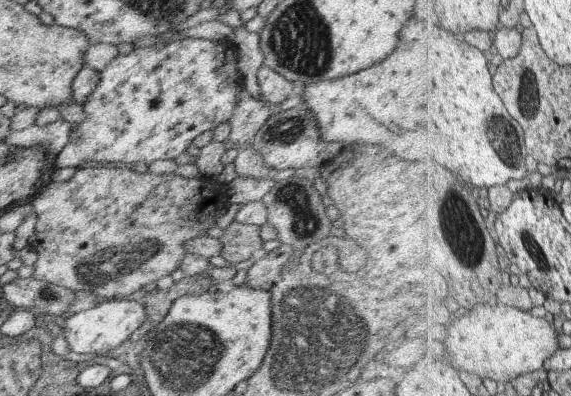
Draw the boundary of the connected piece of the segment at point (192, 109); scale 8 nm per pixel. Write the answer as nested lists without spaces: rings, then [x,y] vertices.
[[[203,38],[176,39],[165,47],[158,43],[147,48],[134,48],[128,55],[118,54],[98,72],[100,82],[82,106],[86,119],[73,127],[68,143],[54,157],[52,169],[77,168],[83,161],[89,161],[91,165],[110,165],[121,161],[128,165],[149,164],[155,159],[174,159],[197,135],[229,121],[241,89],[236,61],[235,49]]]

